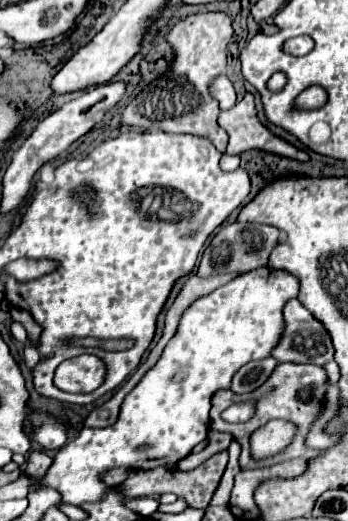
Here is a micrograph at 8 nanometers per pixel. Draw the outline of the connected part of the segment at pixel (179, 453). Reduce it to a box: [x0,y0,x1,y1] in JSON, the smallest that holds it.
[43,267,299,505]

